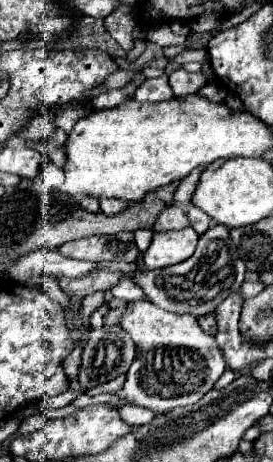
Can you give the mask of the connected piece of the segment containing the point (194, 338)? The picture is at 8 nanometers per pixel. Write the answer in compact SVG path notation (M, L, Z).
M143 298L129 302L125 314L119 318L119 326L137 346L137 356L127 372L127 382L117 392L131 404L147 406L157 414L195 404L225 372L225 360L215 338L205 334L191 314L173 314Z

